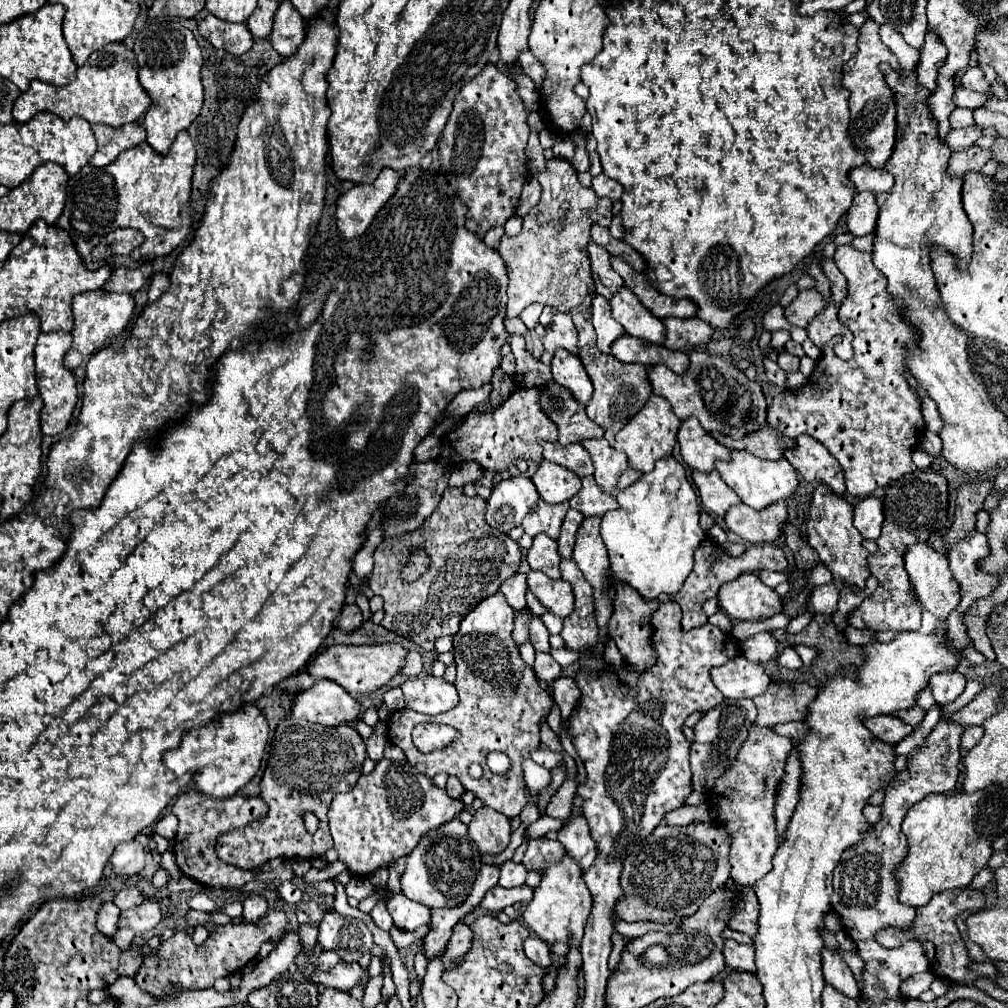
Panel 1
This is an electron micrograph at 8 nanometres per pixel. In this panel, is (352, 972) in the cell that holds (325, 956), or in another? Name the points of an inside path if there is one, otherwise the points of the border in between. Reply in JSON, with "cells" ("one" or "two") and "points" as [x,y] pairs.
{"cells":"two","points":[[316,966],[318,969],[320,969],[320,971],[328,972],[331,971],[341,960]]}

